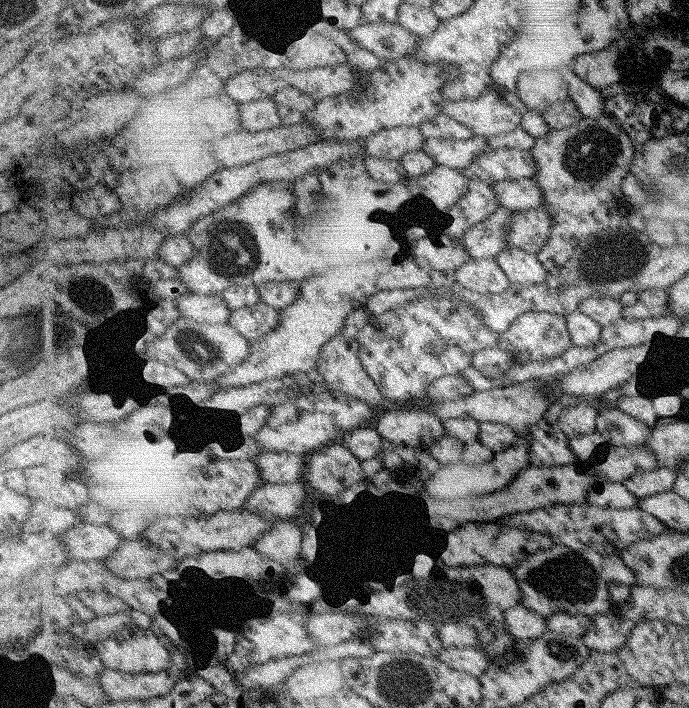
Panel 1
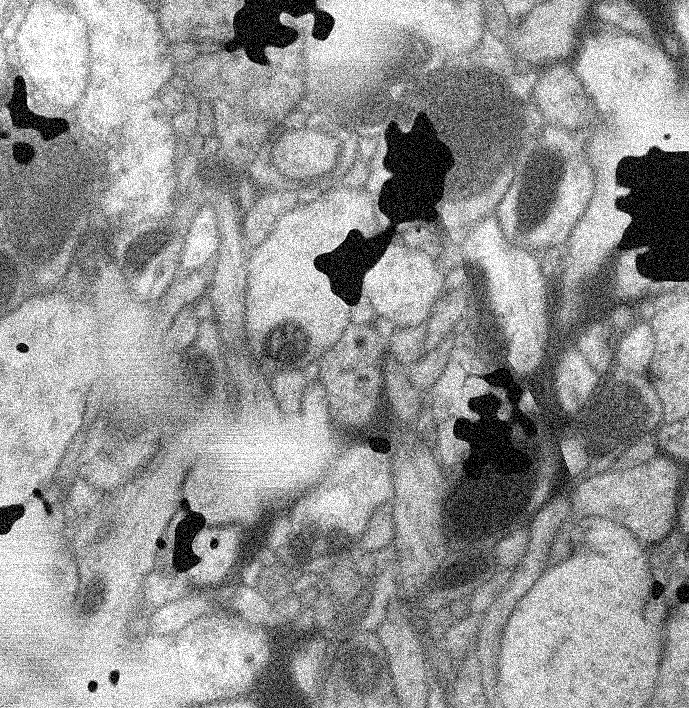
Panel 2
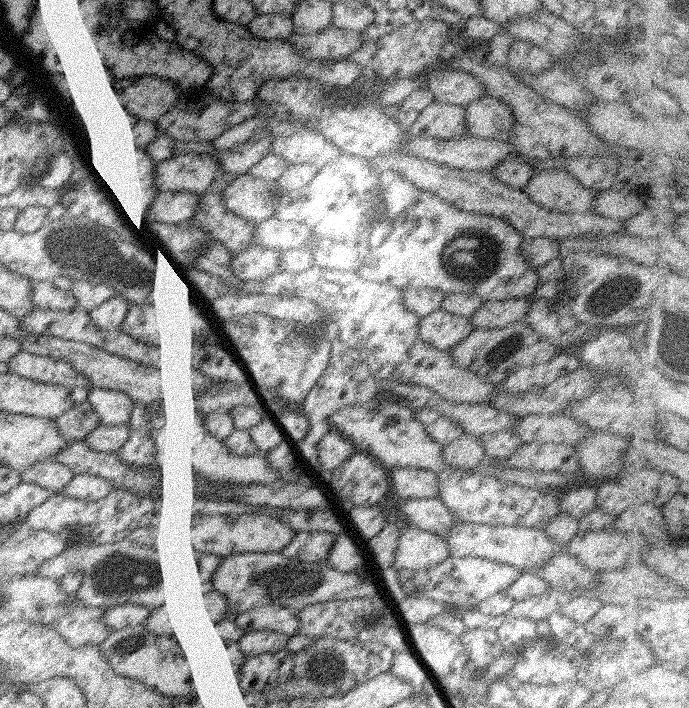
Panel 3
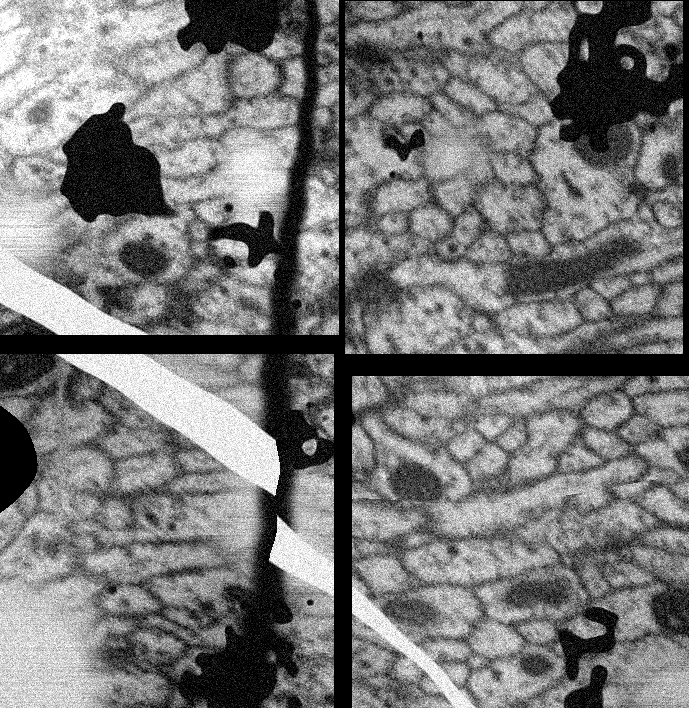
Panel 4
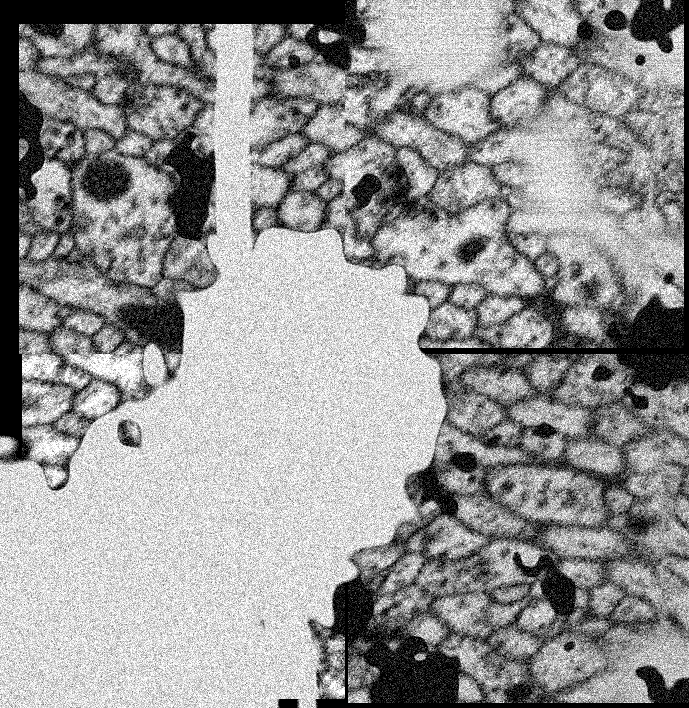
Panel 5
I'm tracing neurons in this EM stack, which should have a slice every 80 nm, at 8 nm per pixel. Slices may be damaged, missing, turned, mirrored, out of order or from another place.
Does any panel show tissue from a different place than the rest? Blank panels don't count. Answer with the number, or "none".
2

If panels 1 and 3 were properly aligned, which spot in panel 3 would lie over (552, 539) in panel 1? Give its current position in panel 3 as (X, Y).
(137, 532)

